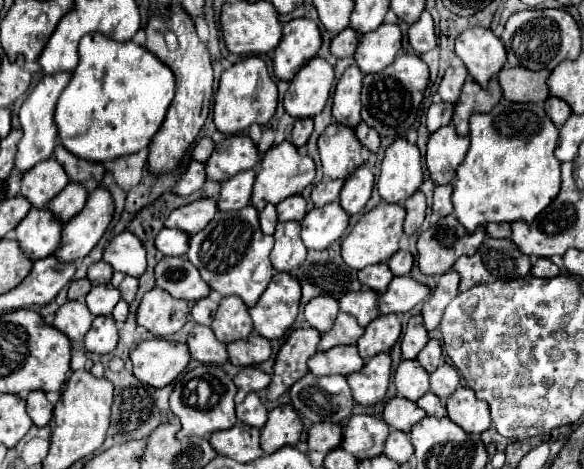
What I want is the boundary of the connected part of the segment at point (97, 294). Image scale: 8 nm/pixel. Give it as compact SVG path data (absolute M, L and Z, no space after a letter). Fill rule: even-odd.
M112 285L92 287L86 295L86 305L92 315L110 315L114 305L120 301L120 291Z

